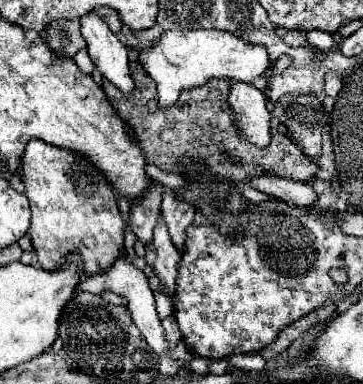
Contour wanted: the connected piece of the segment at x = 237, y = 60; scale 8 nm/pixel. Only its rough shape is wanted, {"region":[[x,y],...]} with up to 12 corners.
{"region":[[168,30],[138,50],[160,106],[210,78],[254,84],[262,46],[222,30]]}

